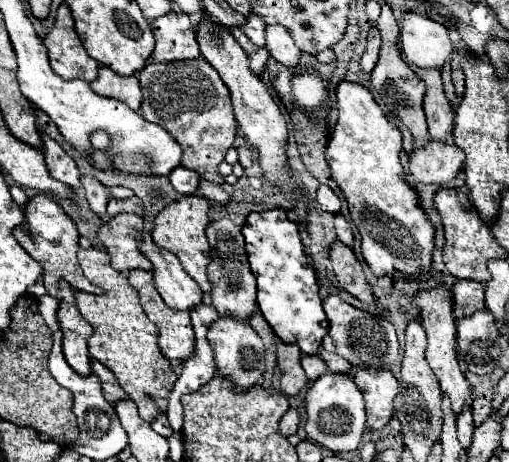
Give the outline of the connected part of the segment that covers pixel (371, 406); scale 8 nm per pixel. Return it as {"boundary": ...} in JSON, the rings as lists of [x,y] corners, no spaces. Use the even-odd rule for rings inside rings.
{"boundary":[[[357,370],[353,374],[357,388],[365,396],[367,424],[371,430],[381,430],[393,416],[393,398],[397,396],[397,378],[389,370]]]}

